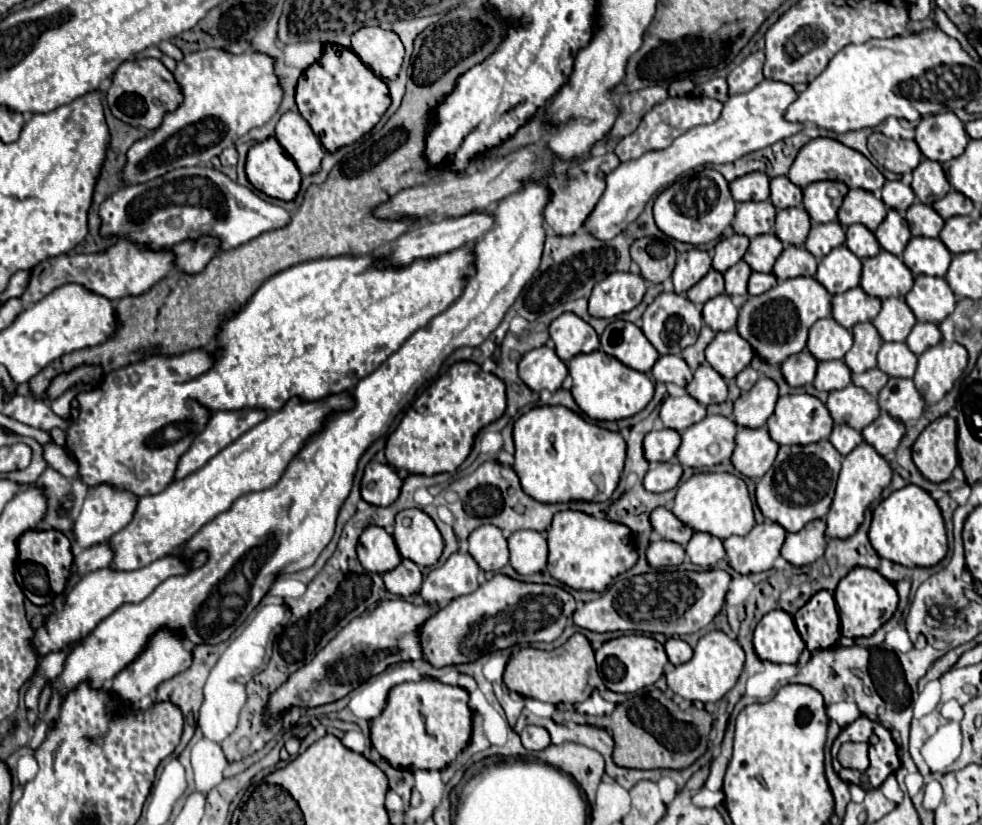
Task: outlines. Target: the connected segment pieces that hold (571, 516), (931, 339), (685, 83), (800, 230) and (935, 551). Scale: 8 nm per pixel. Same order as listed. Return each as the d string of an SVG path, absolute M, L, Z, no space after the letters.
M564 510L558 512L548 530L548 572L552 578L574 590L602 592L622 572L630 570L638 560L634 552L632 532L618 522L606 518L596 520L588 514Z
M918 322L918 324L912 328L912 332L908 334L906 346L908 346L916 356L920 356L924 350L936 346L940 340L942 340L942 334L940 334L940 330L938 330L936 324L932 324L932 322Z
M676 80L668 86L668 94L670 96L688 96L694 90L694 82L692 80Z
M788 208L788 210L780 210L776 214L774 234L784 244L802 246L808 236L808 230L810 230L810 218L804 208Z
M908 484L900 490L894 490L884 498L874 514L870 526L870 542L874 550L896 564L902 566L934 566L946 556L946 528L936 500L916 484Z

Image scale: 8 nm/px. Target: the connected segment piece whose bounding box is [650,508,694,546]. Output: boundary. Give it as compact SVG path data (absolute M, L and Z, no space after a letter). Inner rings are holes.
M656 508L650 514L650 524L652 528L662 536L662 540L670 540L676 542L680 546L686 546L688 540L692 538L692 530L688 526L684 526L672 512L668 512L666 508Z

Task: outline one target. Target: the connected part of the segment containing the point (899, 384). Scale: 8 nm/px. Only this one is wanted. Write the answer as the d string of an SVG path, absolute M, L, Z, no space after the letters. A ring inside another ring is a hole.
M890 378L878 394L878 404L880 410L884 410L902 424L918 420L926 408L926 402L916 390L914 382L906 378Z

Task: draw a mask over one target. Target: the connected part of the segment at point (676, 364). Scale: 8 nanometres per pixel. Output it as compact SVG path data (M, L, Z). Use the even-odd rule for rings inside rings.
M660 356L652 366L652 376L656 382L672 382L678 386L686 386L692 380L692 370L682 360L682 356Z

